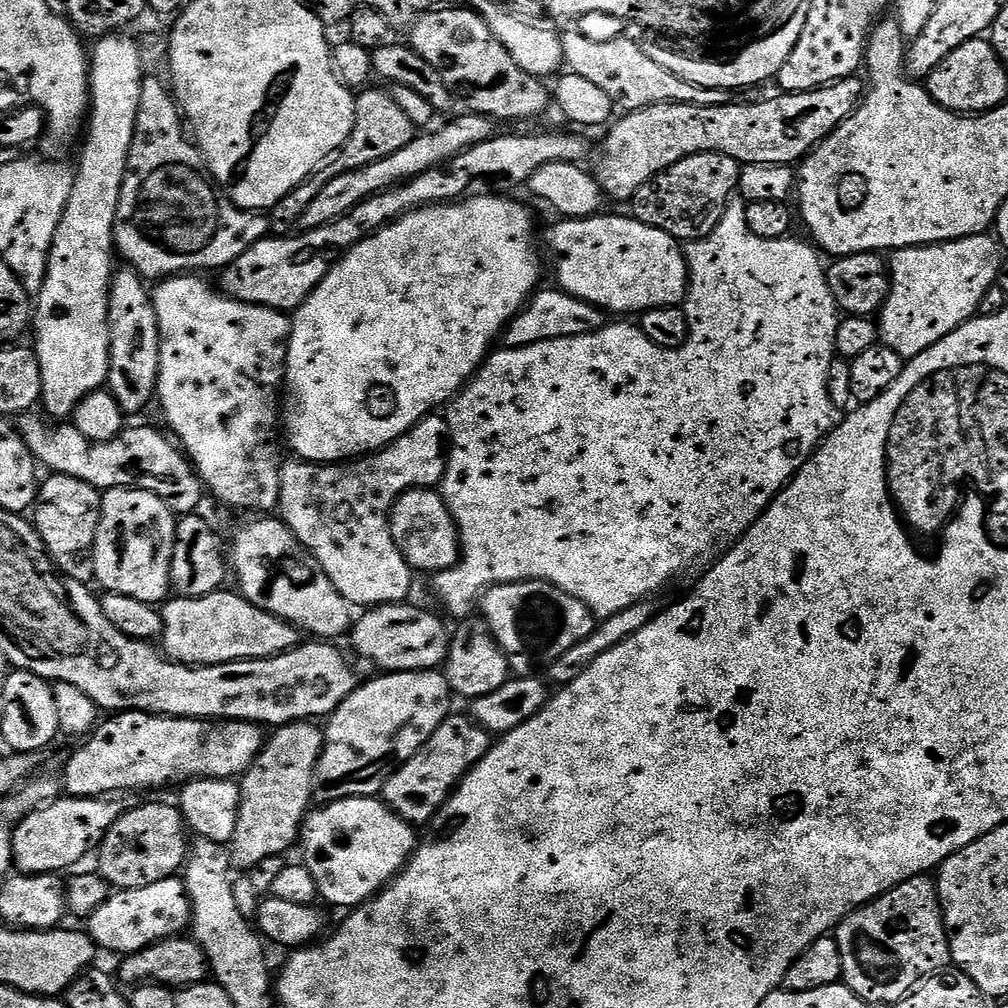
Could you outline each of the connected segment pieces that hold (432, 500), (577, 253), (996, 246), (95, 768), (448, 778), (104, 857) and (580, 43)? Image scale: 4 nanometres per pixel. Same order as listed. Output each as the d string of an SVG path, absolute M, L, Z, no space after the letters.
M415 488L396 499L392 515L388 517L390 530L402 558L417 573L445 572L458 563L462 555L460 531L448 503L439 491L430 488Z
M597 214L581 220L561 219L548 232L548 248L556 259L555 283L563 292L569 292L582 302L590 302L605 313L633 312L639 314L651 308L675 308L683 305L688 291L688 261L681 241L666 230L646 226L631 215L604 216Z
M992 234L895 249L889 259L891 290L878 314L881 343L909 360L973 319L983 296L1000 279L1000 251L1002 245Z
M121 712L109 715L107 719L97 723L96 731L91 733L81 743L85 744L69 758L68 765L64 768L64 784L62 780L62 788L67 795L104 798L109 794L120 794L116 792L164 788L167 784L179 785L181 781L187 782L197 778L240 778L256 761L256 755L264 749L266 743L266 732L261 725L240 720L216 722L210 726L206 720L180 720L176 716L154 716L147 712Z
M449 715L447 720L434 730L434 734L400 767L386 783L382 799L397 816L407 820L413 826L421 826L435 821L440 807L450 799L460 781L471 772L472 768L492 747L494 740L485 728L475 723L471 715Z
M140 804L137 808L129 807L110 826L106 838L98 849L100 868L98 874L113 889L127 890L130 888L145 888L154 882L162 882L167 876L177 875L183 869L190 851L190 832L184 822L184 816L179 807L172 804Z
M564 32L562 36L564 64L568 72L578 74L578 78L586 78L595 82L602 91L610 94L613 105L625 113L642 110L655 104L693 104L694 106L714 106L729 103L729 93L712 90L706 86L694 86L694 82L686 82L678 78L666 66L660 66L650 58L643 47L639 48L632 40L620 36L617 40L591 40L580 32Z

